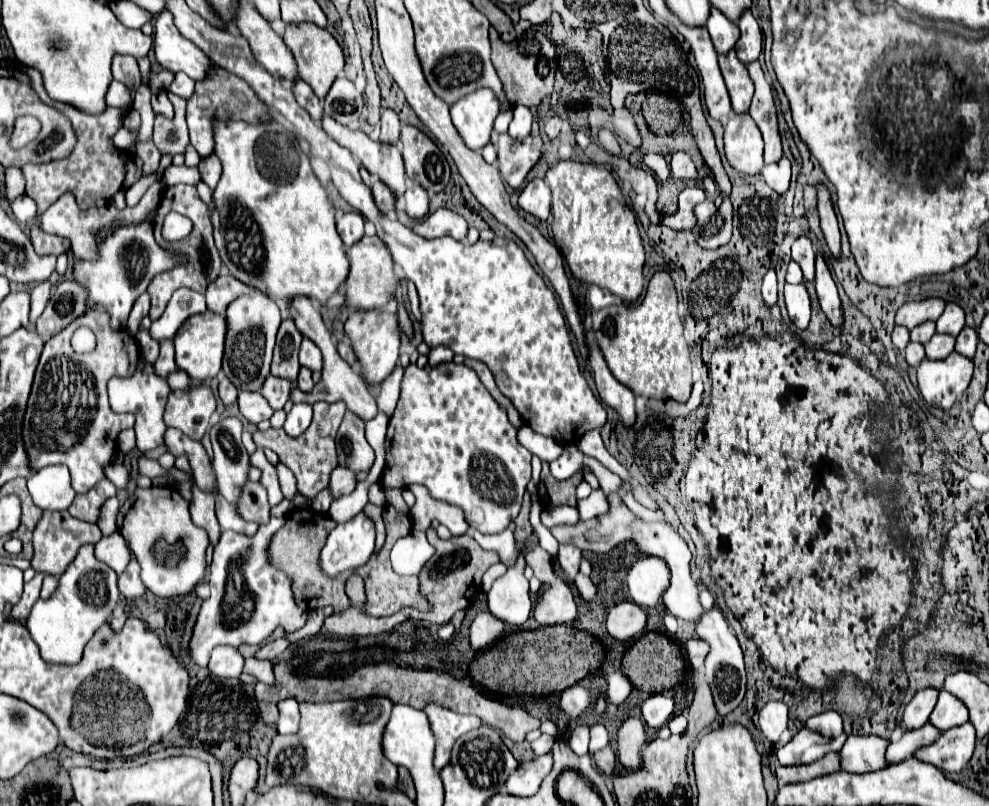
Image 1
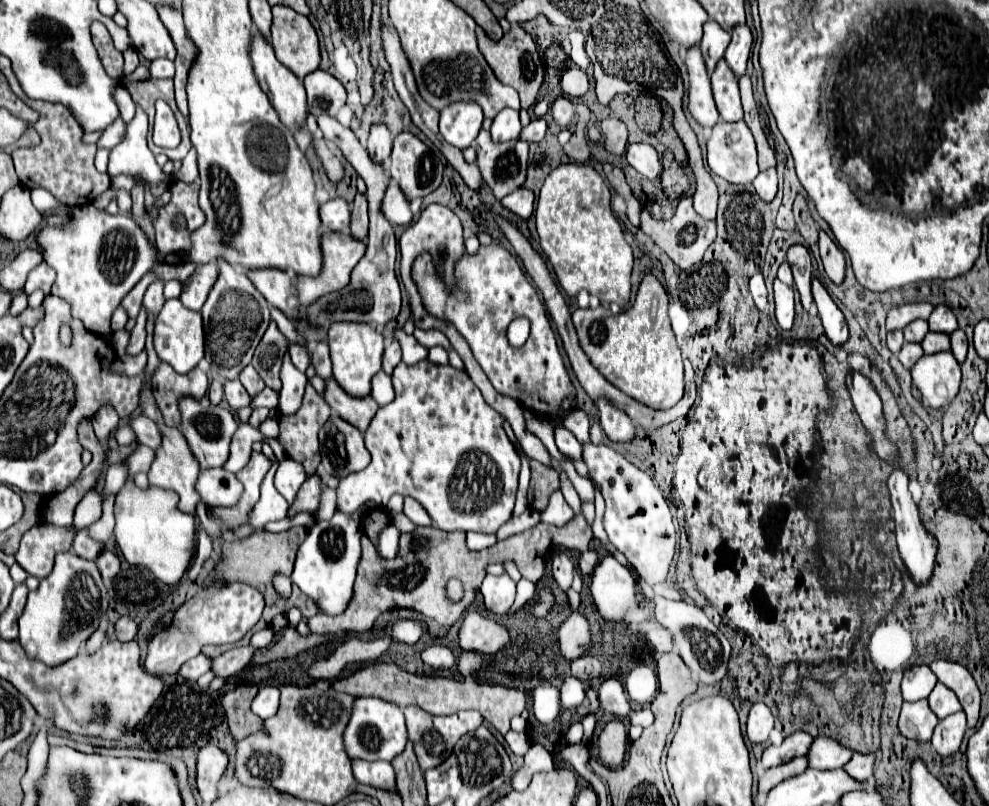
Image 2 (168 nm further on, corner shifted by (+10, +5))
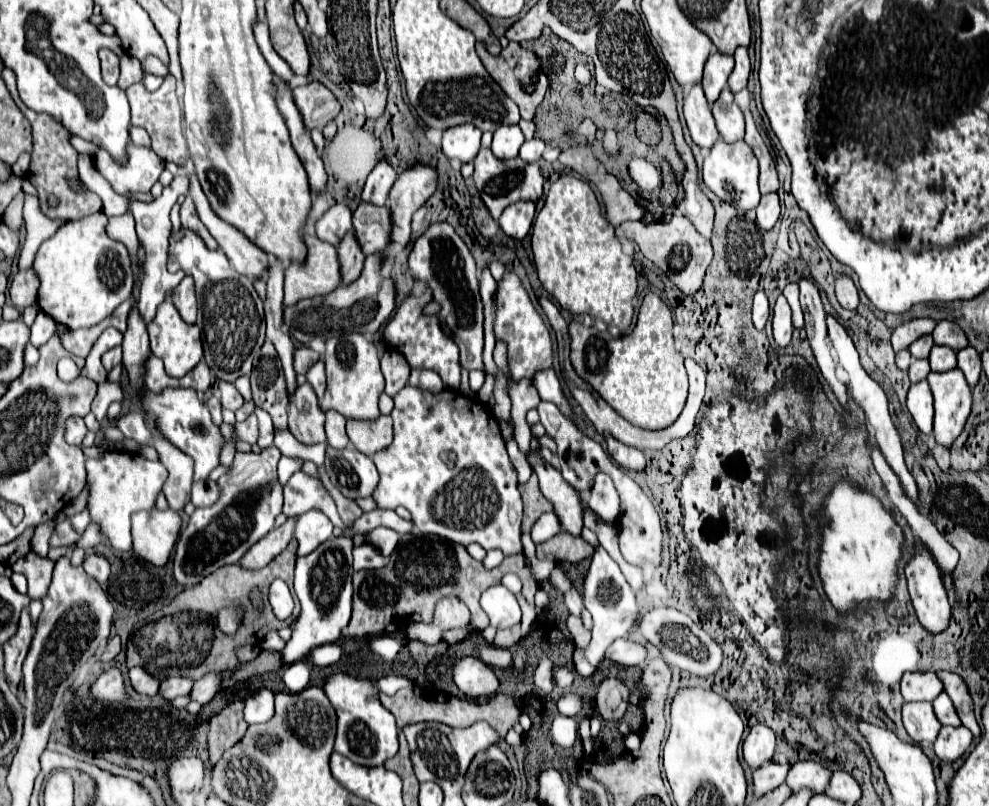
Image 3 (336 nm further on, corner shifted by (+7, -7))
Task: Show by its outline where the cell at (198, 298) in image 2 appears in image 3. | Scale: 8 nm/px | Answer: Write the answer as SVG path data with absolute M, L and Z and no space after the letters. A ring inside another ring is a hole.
M184 277L178 287L172 289L172 301L180 313L180 317L186 323L196 323L198 315L198 303L196 303L196 293L194 293L194 283L192 277Z

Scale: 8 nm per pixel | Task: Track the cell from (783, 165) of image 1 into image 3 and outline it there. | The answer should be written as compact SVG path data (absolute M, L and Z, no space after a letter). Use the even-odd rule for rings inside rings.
M770 193L770 195L764 195L760 199L760 205L756 207L756 223L760 229L764 231L770 231L778 217L780 217L780 203L778 203L778 195L776 193Z

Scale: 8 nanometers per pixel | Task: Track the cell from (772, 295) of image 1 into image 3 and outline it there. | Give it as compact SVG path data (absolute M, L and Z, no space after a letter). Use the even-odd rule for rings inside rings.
M758 291L754 295L754 305L752 305L752 321L754 321L754 327L758 331L764 329L764 325L768 321L768 315L770 315L770 311L768 311L768 299L766 299L764 291Z

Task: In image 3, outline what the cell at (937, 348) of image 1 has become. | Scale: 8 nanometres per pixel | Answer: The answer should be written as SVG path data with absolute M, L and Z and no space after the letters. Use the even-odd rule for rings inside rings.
M934 345L930 351L930 367L932 371L950 371L956 367L956 353L944 345Z

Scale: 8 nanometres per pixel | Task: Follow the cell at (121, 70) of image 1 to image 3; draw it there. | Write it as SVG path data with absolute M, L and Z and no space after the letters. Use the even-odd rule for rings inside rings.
M100 49L100 63L102 63L102 79L108 85L116 85L118 81L118 55L110 49Z

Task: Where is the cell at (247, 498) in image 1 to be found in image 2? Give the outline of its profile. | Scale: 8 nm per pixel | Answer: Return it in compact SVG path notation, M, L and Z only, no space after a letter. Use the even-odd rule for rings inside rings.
M207 469L199 473L197 491L207 505L233 507L241 499L243 485L237 483L237 477L225 469Z

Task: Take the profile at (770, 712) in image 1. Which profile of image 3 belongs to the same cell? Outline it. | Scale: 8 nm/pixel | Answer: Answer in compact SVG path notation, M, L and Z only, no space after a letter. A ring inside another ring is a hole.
M754 725L748 733L748 737L744 739L742 745L742 757L748 763L748 767L758 769L764 763L768 763L774 755L774 745L776 745L776 737L774 731L766 725Z

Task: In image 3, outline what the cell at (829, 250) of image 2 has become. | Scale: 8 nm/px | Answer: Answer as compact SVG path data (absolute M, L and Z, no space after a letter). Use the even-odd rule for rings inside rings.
M838 275L836 279L836 297L844 309L856 309L858 307L858 291L848 275Z

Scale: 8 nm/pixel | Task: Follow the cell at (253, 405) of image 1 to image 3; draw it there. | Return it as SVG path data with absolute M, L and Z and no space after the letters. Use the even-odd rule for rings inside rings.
M220 381L220 383L218 383L218 391L220 391L220 401L222 401L222 407L224 407L224 409L236 411L236 409L242 407L244 399L242 399L242 395L238 393L238 389L236 389L232 383Z

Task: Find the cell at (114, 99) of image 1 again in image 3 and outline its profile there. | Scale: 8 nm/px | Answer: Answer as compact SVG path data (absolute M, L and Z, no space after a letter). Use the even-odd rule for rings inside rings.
M132 127L132 129L130 129L130 139L132 139L134 145L146 145L146 147L150 147L150 137L148 137L148 133L146 133L144 129L140 129L140 127Z

